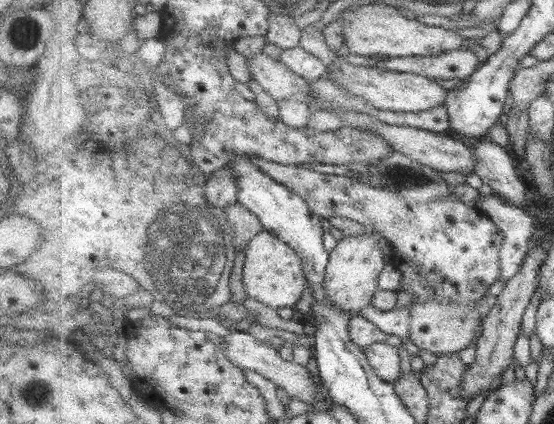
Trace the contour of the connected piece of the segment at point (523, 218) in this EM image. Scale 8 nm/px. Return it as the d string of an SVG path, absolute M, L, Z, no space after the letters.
M498 194L483 197L476 204L498 227L505 232L506 242L502 249L502 277L506 283L520 274L525 259L533 249L537 237L536 219L520 207L510 205Z

